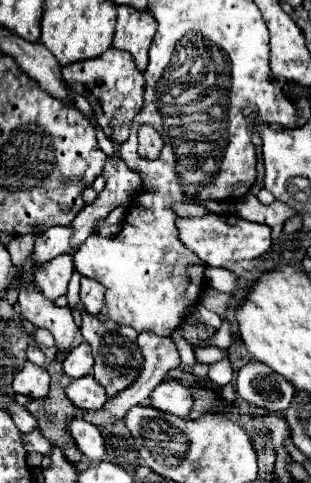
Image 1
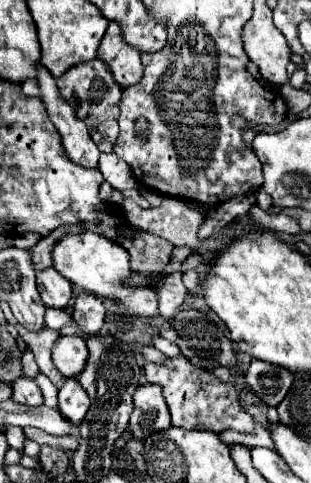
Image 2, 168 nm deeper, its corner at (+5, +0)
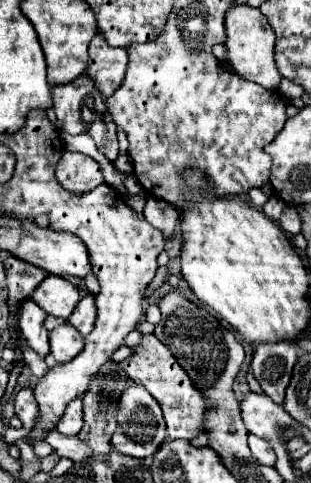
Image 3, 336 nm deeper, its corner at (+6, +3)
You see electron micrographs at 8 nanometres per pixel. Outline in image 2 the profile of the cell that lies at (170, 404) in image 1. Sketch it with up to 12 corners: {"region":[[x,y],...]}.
{"region":[[143,384],[133,396],[135,438],[169,428],[161,386]]}

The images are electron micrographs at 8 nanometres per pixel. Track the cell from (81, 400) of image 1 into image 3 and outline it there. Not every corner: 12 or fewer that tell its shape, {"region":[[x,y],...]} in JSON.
{"region":[[82,401],[66,407],[56,425],[62,435],[78,435],[82,429]]}

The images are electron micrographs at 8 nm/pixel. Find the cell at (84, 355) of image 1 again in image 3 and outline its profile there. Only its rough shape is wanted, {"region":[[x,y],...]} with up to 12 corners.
{"region":[[72,325],[50,331],[56,363],[72,361],[84,349],[84,337]]}

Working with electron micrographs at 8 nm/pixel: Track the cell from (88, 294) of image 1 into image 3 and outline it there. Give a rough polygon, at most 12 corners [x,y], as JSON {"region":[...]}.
{"region":[[94,295],[76,305],[68,323],[82,335],[92,331],[96,319]]}

